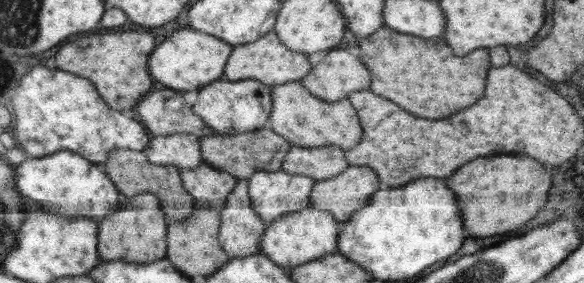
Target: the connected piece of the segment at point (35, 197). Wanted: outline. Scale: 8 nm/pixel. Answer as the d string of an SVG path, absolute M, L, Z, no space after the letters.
M63 149L43 158L28 157L16 167L17 188L20 188L21 194L29 197L32 205L48 212L65 217L86 217L100 222L118 210L119 192L113 186L114 181L80 153Z

